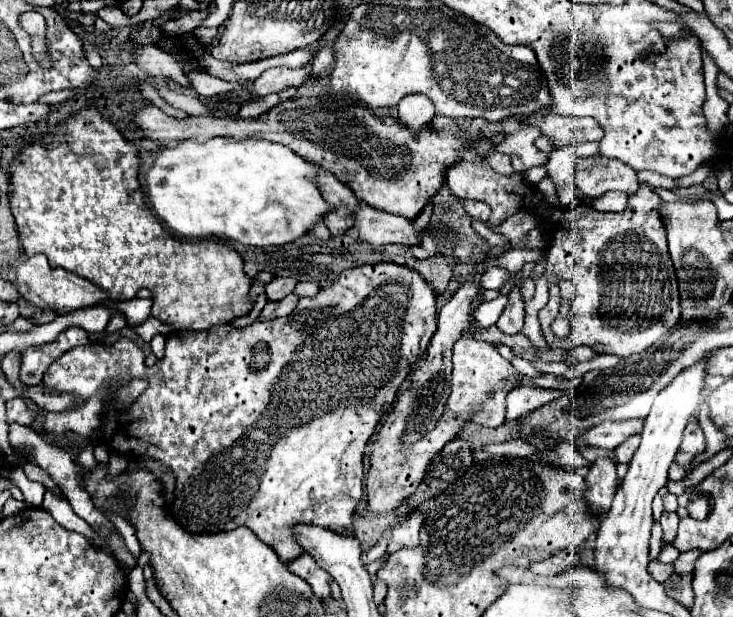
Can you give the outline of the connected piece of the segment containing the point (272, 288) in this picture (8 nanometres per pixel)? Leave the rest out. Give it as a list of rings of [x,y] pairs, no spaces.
[[[274,278],[270,284],[266,284],[266,296],[268,300],[282,300],[290,292],[294,292],[296,280],[294,278]]]

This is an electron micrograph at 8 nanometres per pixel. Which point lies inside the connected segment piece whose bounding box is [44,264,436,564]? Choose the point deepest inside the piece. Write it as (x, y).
(265, 426)

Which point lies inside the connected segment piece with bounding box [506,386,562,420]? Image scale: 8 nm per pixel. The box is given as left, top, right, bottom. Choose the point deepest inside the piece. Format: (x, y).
(521, 401)

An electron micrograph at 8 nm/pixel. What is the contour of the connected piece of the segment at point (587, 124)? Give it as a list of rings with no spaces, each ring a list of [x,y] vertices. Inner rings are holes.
[[[538,112],[526,118],[528,124],[538,126],[544,136],[552,138],[554,148],[580,144],[586,140],[600,140],[604,130],[598,126],[594,118],[578,118],[578,116],[558,116],[548,112]]]

